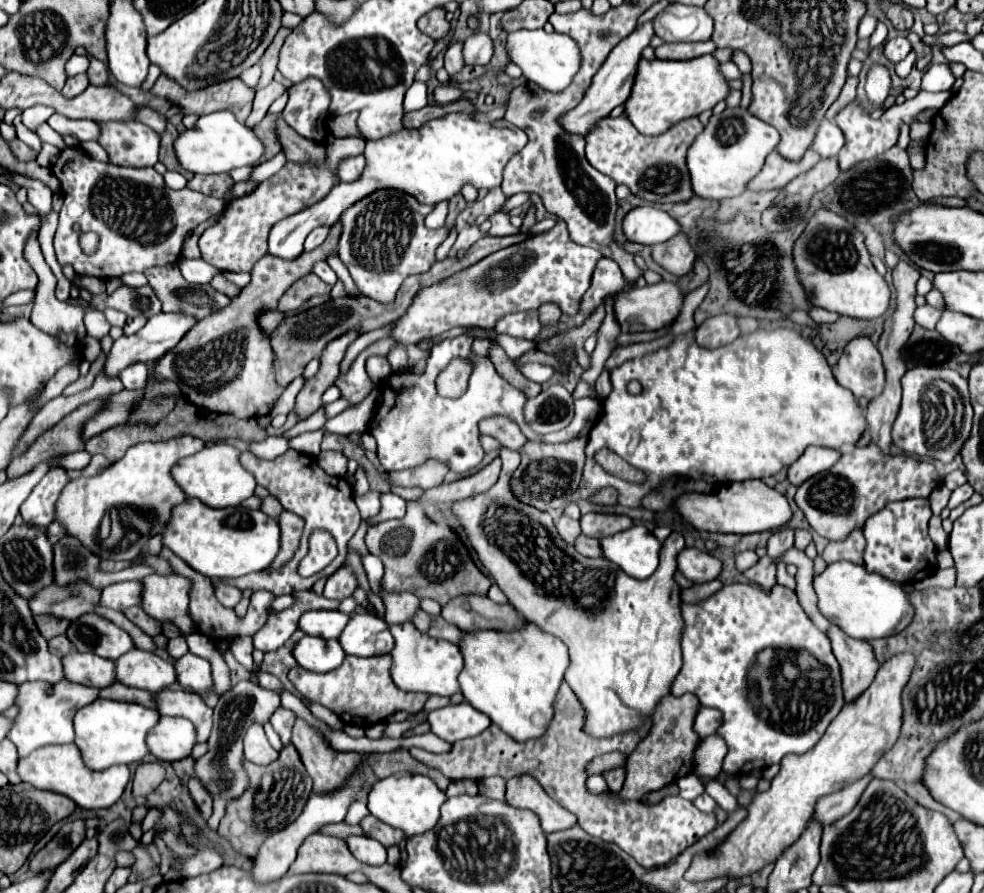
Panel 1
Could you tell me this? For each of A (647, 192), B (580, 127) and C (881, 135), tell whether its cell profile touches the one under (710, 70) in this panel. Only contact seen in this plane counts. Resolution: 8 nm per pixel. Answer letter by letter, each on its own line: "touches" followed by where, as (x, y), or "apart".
A: touches (658, 133)
B: touches (634, 83)
C: apart

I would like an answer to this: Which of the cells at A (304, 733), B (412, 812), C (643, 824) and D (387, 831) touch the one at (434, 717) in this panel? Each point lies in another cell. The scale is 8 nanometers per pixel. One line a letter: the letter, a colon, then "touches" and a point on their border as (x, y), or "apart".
A: apart
B: apart
C: touches (474, 735)
D: apart

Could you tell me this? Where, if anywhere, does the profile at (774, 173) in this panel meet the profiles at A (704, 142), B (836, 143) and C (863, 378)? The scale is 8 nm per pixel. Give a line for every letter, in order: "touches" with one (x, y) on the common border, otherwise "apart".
A: touches (759, 170)
B: touches (816, 152)
C: apart

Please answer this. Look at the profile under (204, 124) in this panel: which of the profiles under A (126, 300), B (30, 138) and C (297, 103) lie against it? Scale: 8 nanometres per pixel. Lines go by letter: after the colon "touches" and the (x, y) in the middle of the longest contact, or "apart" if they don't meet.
A: apart
B: apart
C: apart

